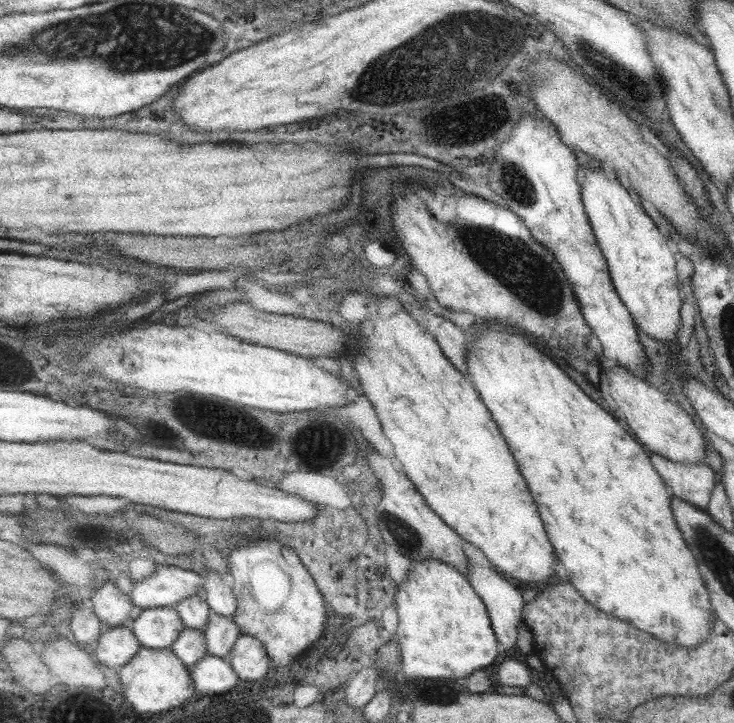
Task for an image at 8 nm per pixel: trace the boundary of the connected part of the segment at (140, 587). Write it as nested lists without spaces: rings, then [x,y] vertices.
[[[159,565],[158,572],[146,580],[134,582],[130,596],[144,609],[176,607],[191,596],[205,592],[205,578],[187,568]]]

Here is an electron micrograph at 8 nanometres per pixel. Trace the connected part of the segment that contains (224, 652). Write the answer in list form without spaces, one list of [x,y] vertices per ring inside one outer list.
[[[214,610],[206,632],[211,654],[224,658],[230,658],[236,643],[244,634],[234,617],[222,616]]]

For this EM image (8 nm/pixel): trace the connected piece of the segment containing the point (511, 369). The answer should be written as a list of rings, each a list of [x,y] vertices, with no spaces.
[[[477,324],[469,332],[468,379],[480,392],[480,398],[484,400],[484,404],[492,413],[493,419],[497,422],[500,432],[504,435],[514,458],[516,458],[516,462],[520,464],[524,478],[528,480],[528,486],[530,486],[530,492],[538,504],[540,516],[542,516],[544,524],[548,524],[546,532],[548,532],[548,538],[553,544],[557,561],[567,570],[568,581],[576,587],[584,599],[588,600],[590,604],[594,604],[596,608],[600,608],[602,612],[612,614],[620,620],[628,620],[632,626],[636,626],[644,632],[656,634],[658,640],[686,648],[700,646],[714,628],[715,612],[710,602],[708,590],[706,590],[706,584],[704,584],[705,580],[698,572],[696,557],[686,544],[674,516],[671,507],[672,496],[668,493],[664,480],[654,468],[648,449],[630,431],[626,431],[614,415],[604,410],[598,402],[586,395],[580,386],[566,372],[562,371],[548,355],[540,351],[540,348],[536,348],[532,344],[535,340],[523,333],[512,335],[502,331],[487,331],[487,329],[488,327]]]

